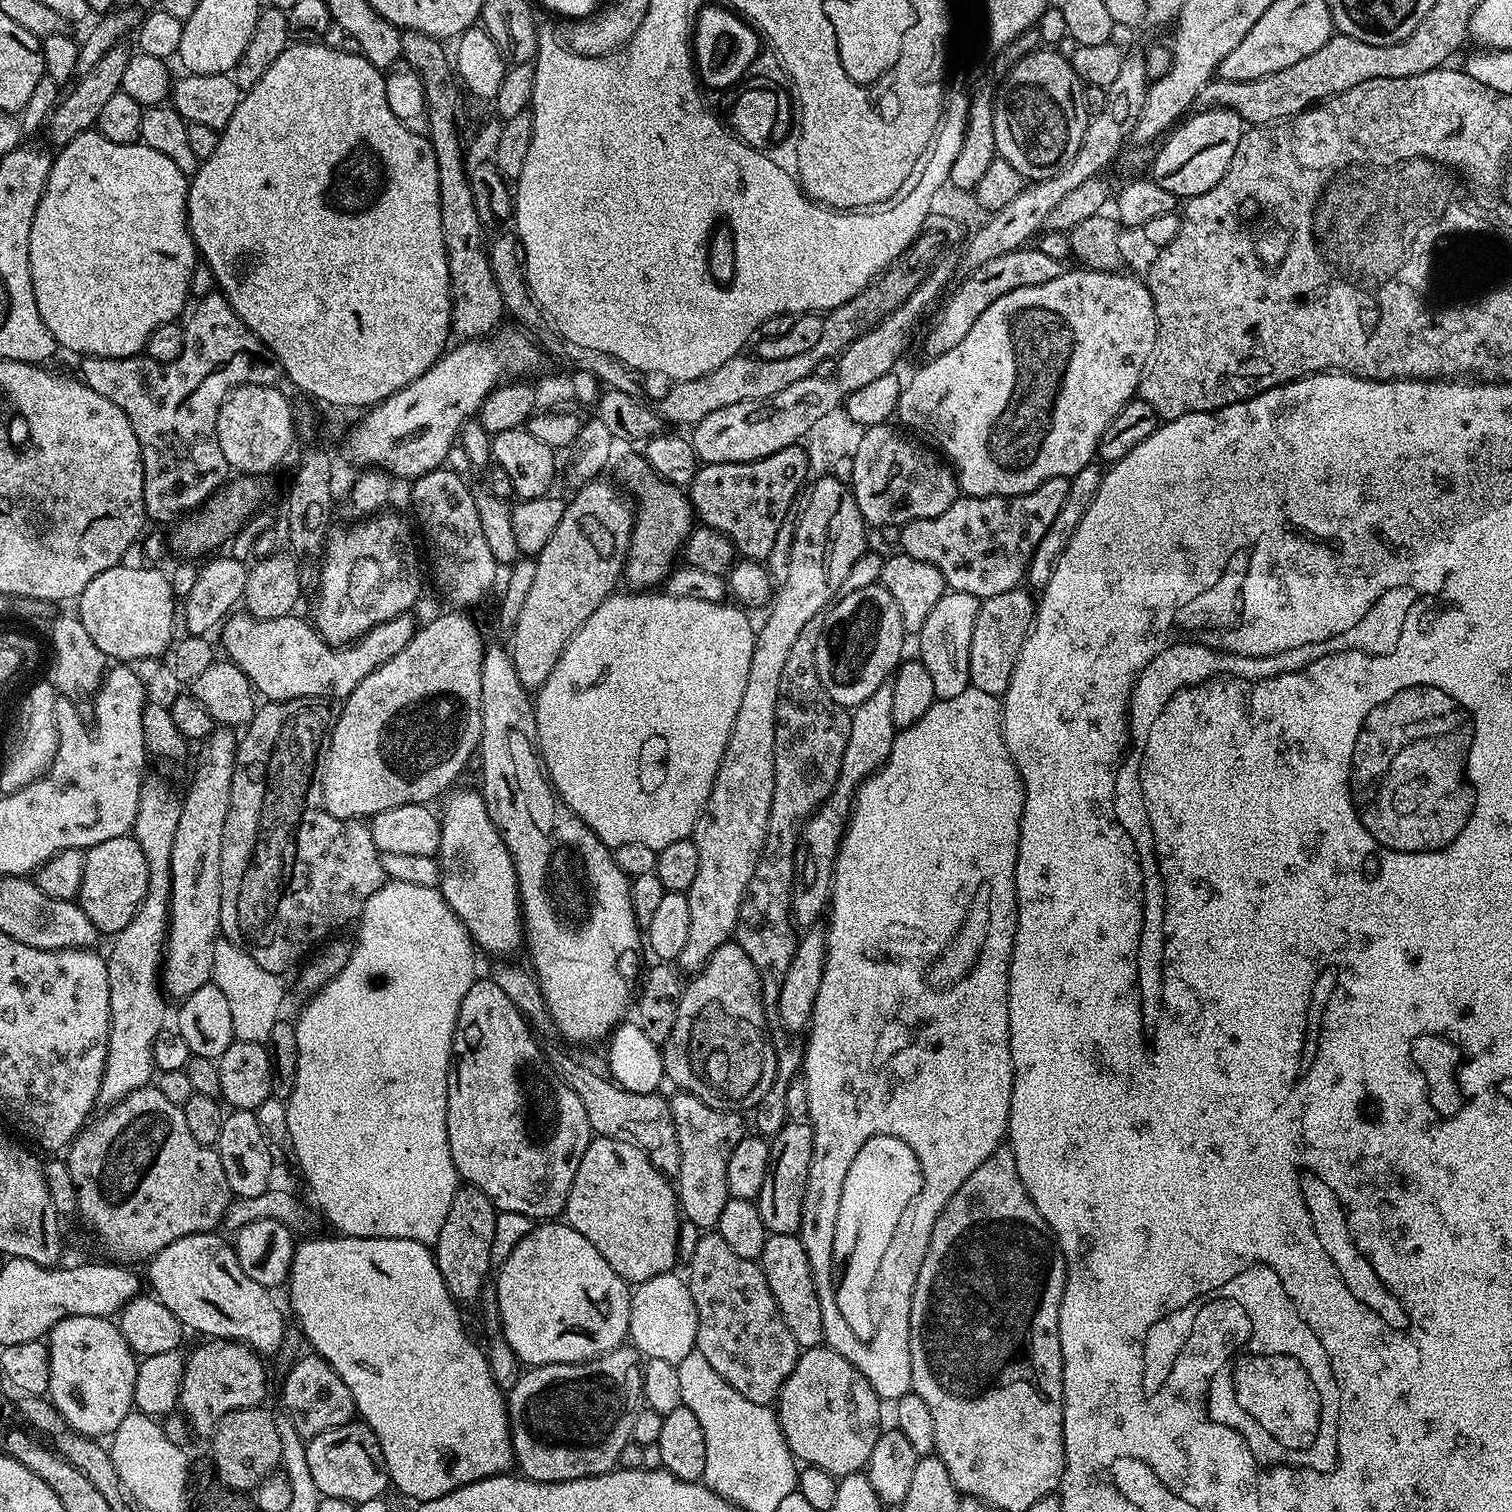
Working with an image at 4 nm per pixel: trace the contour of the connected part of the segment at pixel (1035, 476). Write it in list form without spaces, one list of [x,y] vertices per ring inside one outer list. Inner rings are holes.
[[[1066,270],[1058,278],[1054,278],[1054,282],[1042,282],[1042,286],[1026,286],[1022,290],[1010,290],[1010,294],[1002,294],[998,302],[986,306],[986,310],[978,314],[978,318],[970,326],[970,334],[966,334],[966,338],[962,338],[962,342],[954,346],[954,350],[946,350],[946,354],[924,362],[928,364],[922,365],[901,387],[900,401],[896,407],[898,420],[906,427],[929,436],[937,444],[935,447],[943,453],[947,463],[954,469],[956,483],[963,495],[1017,496],[1042,486],[1042,482],[1050,478],[1070,478],[1078,474],[1078,470],[1093,463],[1102,434],[1106,434],[1106,426],[1110,426],[1122,406],[1137,395],[1140,380],[1146,375],[1146,369],[1156,350],[1156,311],[1148,285],[1143,279],[1120,276],[1119,271],[1079,271]]]

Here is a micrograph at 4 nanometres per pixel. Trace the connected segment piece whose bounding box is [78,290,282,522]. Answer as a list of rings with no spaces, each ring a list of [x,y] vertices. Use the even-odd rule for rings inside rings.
[[[219,290],[211,292],[209,296],[199,297],[195,303],[196,309],[193,310],[192,317],[186,320],[184,324],[186,346],[182,350],[182,354],[174,362],[159,364],[150,359],[147,354],[127,356],[126,358],[85,356],[79,361],[79,379],[83,380],[86,386],[90,386],[90,390],[94,390],[94,394],[102,394],[102,398],[110,398],[110,402],[114,402],[114,406],[118,406],[118,410],[122,410],[122,414],[126,414],[126,418],[130,422],[130,430],[134,430],[134,438],[138,438],[138,446],[140,447],[142,462],[144,463],[144,511],[149,521],[168,520],[167,522],[175,522],[185,514],[195,512],[200,505],[204,504],[211,496],[215,496],[217,492],[223,489],[226,481],[229,479],[230,468],[222,462],[219,442],[215,432],[215,424],[218,422],[220,404],[227,399],[228,393],[231,392],[233,388],[241,387],[243,384],[269,384],[276,386],[281,383],[279,380],[282,380],[282,369],[278,358],[245,326],[242,318],[238,318],[238,314],[230,306],[230,302],[224,296],[223,292]]]

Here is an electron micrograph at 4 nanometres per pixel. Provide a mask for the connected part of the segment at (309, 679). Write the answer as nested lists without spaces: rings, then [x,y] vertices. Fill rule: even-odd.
[[[244,610],[229,615],[219,629],[219,647],[223,655],[237,664],[250,678],[253,688],[265,701],[293,700],[294,698],[347,698],[358,682],[378,666],[390,662],[394,654],[402,654],[410,646],[418,623],[412,612],[398,614],[347,646],[333,646],[320,637],[320,633],[307,619],[299,620],[296,614],[256,620]]]

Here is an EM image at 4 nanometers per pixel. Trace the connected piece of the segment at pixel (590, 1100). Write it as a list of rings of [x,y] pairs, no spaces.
[[[558,1048],[545,1051],[552,1073],[558,1080],[570,1086],[582,1101],[586,1116],[595,1135],[614,1137],[619,1140],[631,1138],[632,1142],[650,1158],[651,1164],[659,1172],[674,1176],[681,1165],[681,1151],[678,1149],[677,1131],[674,1130],[673,1115],[669,1099],[661,1093],[638,1094],[628,1091],[603,1073],[598,1074],[590,1067],[580,1064],[576,1059],[564,1054]]]

